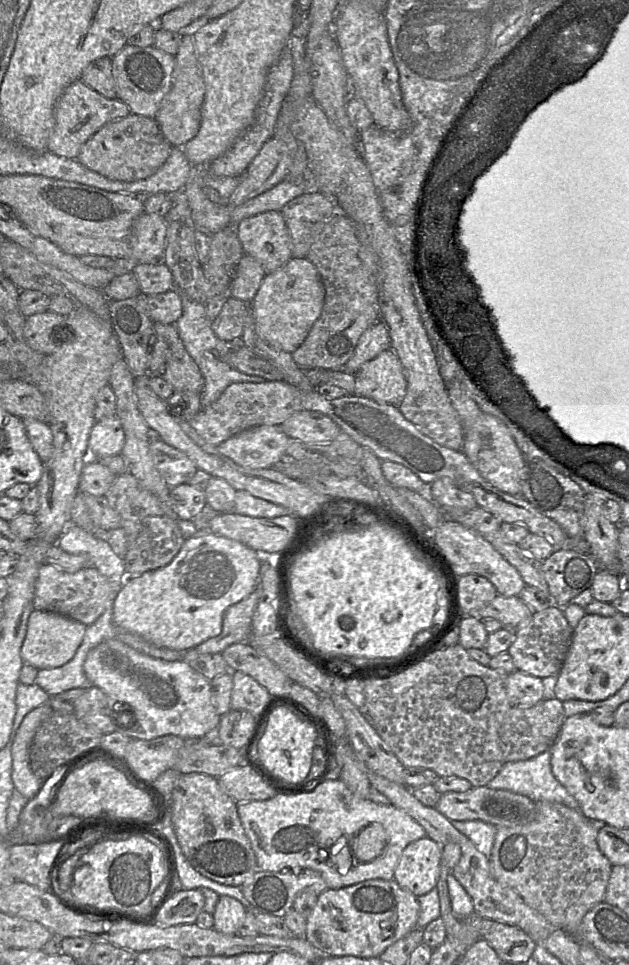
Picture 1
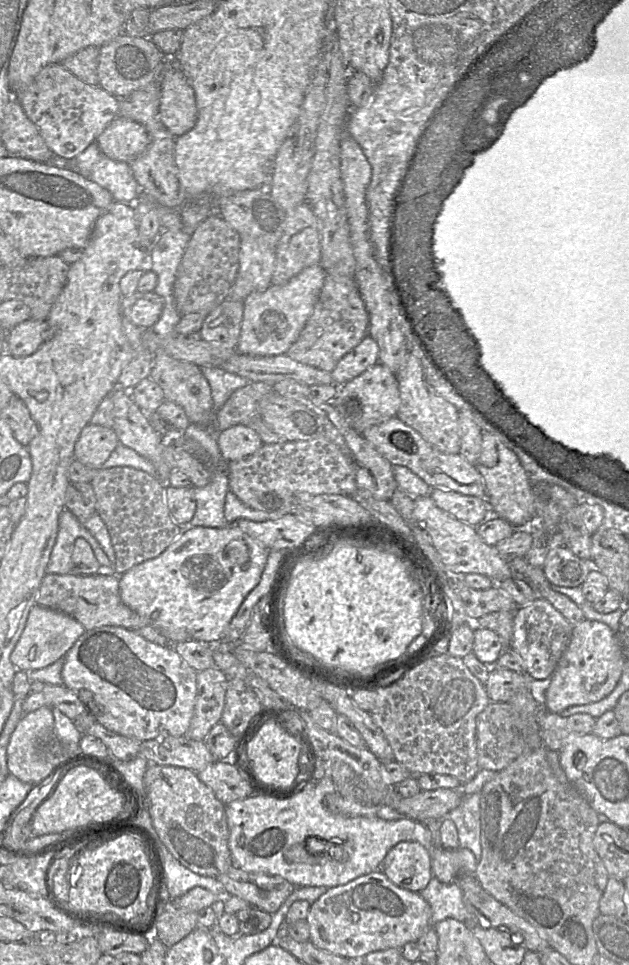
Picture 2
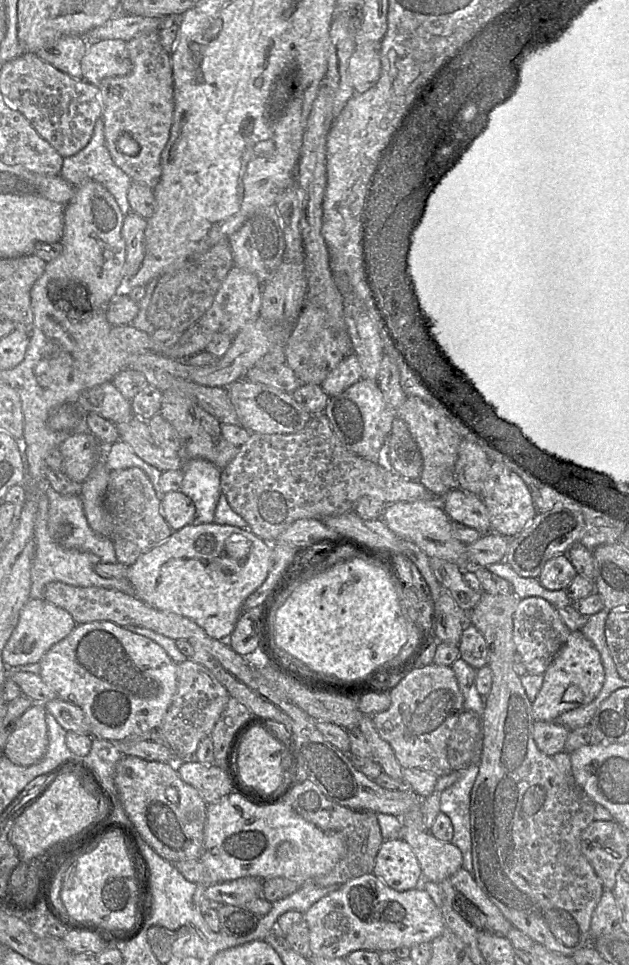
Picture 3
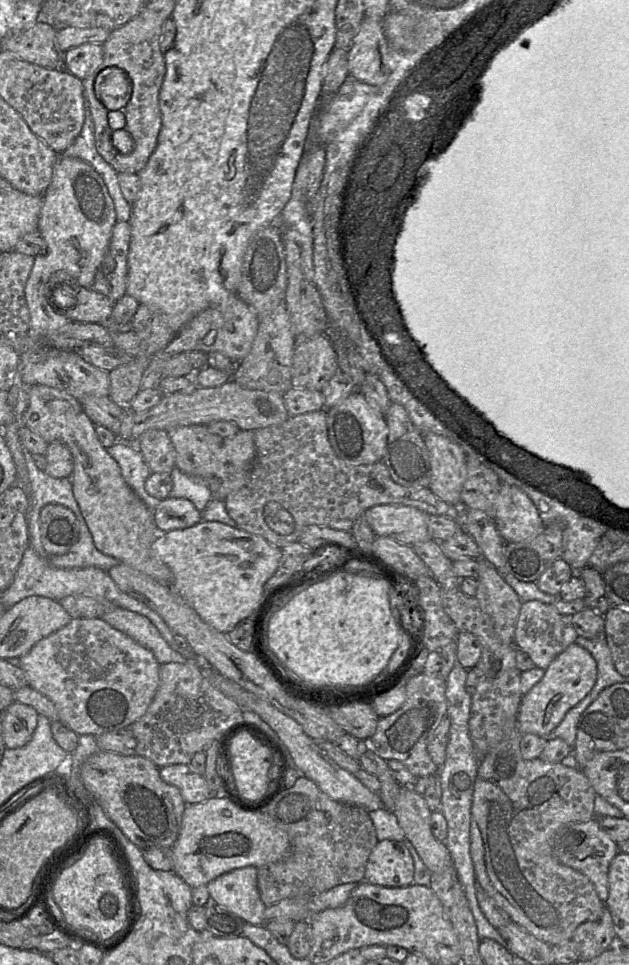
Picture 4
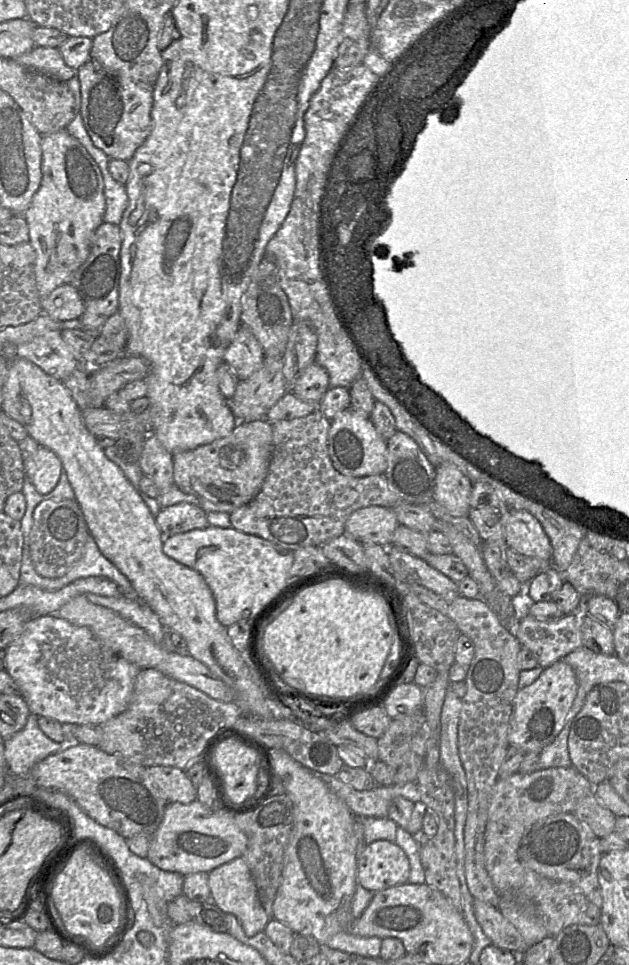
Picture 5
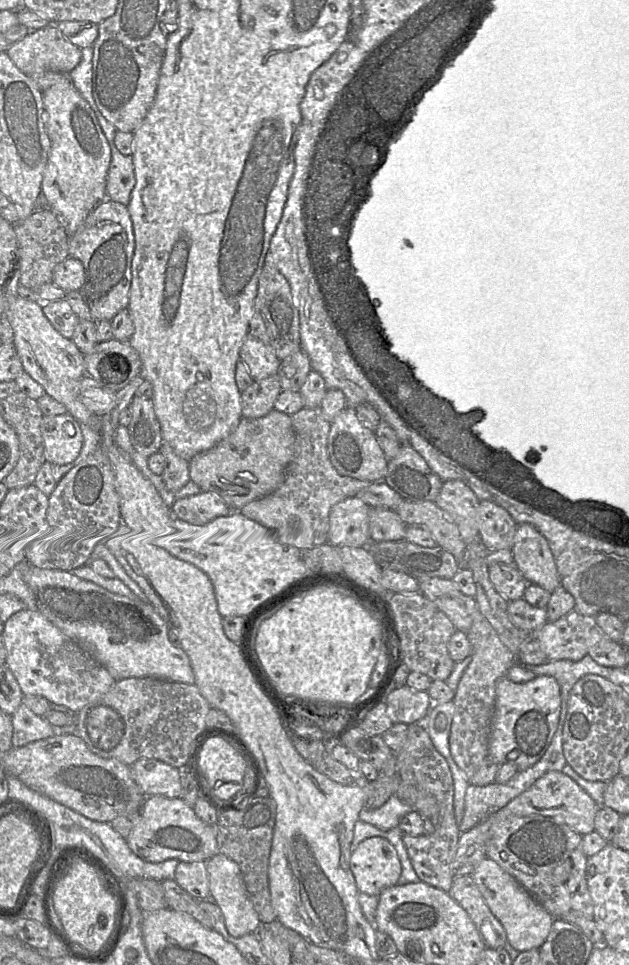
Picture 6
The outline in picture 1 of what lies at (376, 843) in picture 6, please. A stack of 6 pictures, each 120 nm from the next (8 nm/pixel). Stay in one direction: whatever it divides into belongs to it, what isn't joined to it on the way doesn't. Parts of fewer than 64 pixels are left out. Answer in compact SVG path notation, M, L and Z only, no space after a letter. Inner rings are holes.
M428 836L409 843L401 854L393 880L416 897L430 892L440 877L442 848Z

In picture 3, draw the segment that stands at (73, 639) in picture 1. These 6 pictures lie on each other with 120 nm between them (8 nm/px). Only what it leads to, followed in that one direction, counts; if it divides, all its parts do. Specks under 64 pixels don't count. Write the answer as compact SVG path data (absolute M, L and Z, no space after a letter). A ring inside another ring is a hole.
M31 598L22 608L18 624L3 648L3 662L8 668L39 663L46 652L53 645L67 637L76 625L77 623L68 611L43 598Z

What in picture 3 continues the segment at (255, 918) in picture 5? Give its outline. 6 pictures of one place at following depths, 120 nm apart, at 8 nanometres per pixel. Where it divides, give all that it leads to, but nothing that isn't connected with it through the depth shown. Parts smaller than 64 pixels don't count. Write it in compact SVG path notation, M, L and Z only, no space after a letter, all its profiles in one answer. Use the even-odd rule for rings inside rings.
M240 877L207 887L204 896L211 901L246 908L248 902L262 897L262 883L259 877Z

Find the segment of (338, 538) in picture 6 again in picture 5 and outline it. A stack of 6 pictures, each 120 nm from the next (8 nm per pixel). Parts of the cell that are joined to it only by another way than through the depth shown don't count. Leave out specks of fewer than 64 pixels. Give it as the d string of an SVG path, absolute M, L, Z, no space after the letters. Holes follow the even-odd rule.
M368 506L354 511L345 523L345 534L361 543L391 545L399 522L391 508Z

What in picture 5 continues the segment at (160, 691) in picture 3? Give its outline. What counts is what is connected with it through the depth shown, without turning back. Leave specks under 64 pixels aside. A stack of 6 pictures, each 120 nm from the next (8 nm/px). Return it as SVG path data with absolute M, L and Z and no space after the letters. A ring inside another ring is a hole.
M54 615L33 617L27 620L24 625L23 631L19 635L19 637L17 637L5 649L5 658L3 660L3 664L4 670L10 675L10 677L18 686L21 696L25 700L31 714L35 714L37 716L45 716L47 718L54 719L61 724L72 725L80 724L102 725L103 723L109 721L118 714L122 713L129 705L134 690L136 677L141 670L135 665L128 662L123 657L107 650L94 636L94 634L88 627L71 624L69 621Z

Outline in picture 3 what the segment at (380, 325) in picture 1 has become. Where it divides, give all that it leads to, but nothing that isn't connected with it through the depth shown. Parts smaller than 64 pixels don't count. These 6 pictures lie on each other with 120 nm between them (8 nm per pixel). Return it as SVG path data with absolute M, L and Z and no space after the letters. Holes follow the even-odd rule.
M351 353L326 377L321 384L323 391L334 397L363 379L362 369L357 356Z

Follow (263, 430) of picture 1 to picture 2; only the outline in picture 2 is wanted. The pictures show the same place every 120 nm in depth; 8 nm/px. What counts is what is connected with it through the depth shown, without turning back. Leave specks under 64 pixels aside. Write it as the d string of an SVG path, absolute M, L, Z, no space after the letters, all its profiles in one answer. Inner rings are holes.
M235 425L217 433L217 444L222 458L226 462L231 462L254 454L263 442L252 428Z

